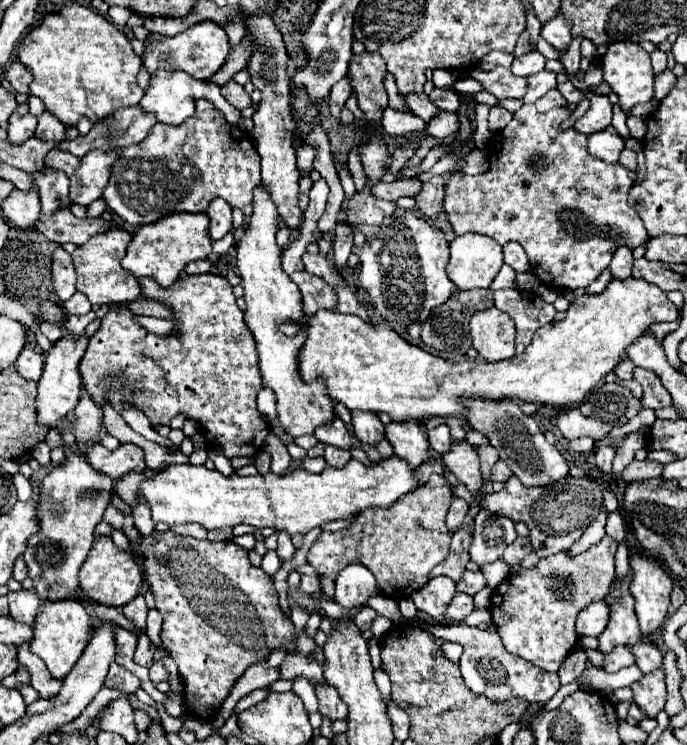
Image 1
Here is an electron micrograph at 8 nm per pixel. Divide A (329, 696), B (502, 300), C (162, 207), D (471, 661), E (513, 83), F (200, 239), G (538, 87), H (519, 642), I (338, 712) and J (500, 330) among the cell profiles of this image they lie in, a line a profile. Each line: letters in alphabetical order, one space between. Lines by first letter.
A I
B
C
D
E
F
G
H
J

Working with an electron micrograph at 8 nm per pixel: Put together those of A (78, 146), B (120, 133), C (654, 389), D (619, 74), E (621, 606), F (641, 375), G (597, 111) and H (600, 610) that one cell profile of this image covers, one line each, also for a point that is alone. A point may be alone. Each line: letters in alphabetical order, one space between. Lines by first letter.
A B
C F
D
E
G
H

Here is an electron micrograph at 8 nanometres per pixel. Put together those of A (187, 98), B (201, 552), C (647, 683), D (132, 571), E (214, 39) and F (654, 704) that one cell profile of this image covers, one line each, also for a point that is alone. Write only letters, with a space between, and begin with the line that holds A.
A
B
C F
D
E

